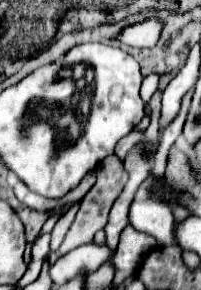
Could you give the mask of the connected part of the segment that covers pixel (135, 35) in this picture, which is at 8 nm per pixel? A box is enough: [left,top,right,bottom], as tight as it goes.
[118,18,162,48]

